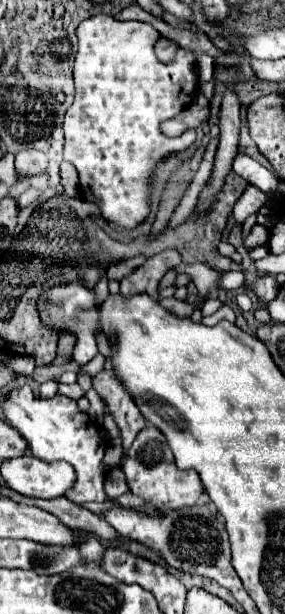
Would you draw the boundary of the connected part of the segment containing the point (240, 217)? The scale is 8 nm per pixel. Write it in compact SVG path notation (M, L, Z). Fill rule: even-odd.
M249 184L247 190L243 192L243 196L237 200L235 208L233 208L233 218L237 224L243 224L251 214L259 211L266 203L267 199L263 199L263 192L258 192L258 188Z

